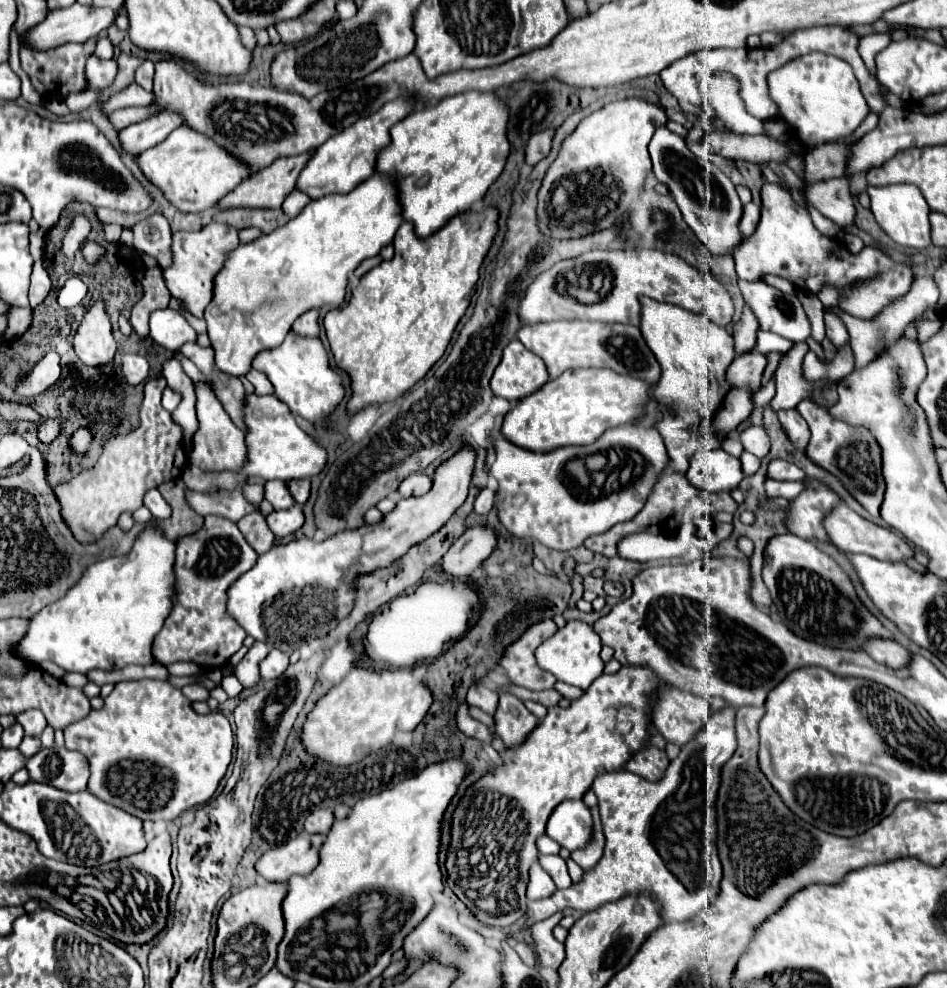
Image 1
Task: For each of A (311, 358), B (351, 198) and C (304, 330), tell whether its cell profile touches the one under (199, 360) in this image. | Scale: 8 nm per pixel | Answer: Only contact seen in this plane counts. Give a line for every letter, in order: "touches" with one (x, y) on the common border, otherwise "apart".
A: apart
B: touches (213, 359)
C: apart

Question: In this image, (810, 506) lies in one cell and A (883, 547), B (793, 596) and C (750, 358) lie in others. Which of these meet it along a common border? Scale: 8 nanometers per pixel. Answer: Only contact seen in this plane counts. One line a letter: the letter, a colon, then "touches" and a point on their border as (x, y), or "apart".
A: touches (822, 520)
B: touches (801, 537)
C: apart

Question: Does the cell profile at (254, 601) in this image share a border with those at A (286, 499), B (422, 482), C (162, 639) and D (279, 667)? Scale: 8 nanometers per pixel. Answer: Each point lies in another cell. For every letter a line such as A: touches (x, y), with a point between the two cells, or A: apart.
A: apart
B: touches (418, 495)
C: touches (226, 598)
D: touches (280, 649)

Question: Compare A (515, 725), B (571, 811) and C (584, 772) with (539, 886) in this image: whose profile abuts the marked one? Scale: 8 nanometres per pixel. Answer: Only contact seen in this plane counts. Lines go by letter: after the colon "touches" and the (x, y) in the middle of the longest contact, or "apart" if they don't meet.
A: apart
B: apart
C: touches (528, 880)

